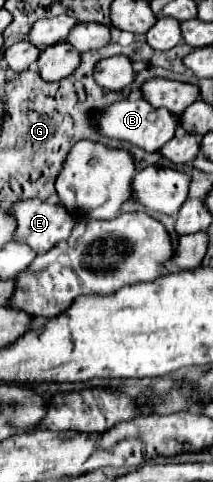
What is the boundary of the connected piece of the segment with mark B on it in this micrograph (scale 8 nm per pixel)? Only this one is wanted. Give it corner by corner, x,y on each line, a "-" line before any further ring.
120,100
118,104
110,104
106,112
98,112
98,128
106,138
134,144
146,152
158,152
176,132
178,118
170,114
166,108
152,108
146,100

